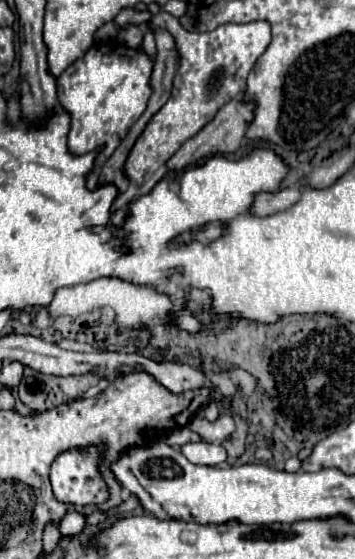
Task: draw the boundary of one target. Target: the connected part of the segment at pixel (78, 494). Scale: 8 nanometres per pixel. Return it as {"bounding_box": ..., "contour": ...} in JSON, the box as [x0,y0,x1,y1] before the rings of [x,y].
{"bounding_box":[51,448,107,504],"contour":[[[101,448],[83,452],[71,450],[55,458],[51,466],[51,486],[59,502],[65,504],[101,504],[107,500],[107,486],[97,470]]]}

